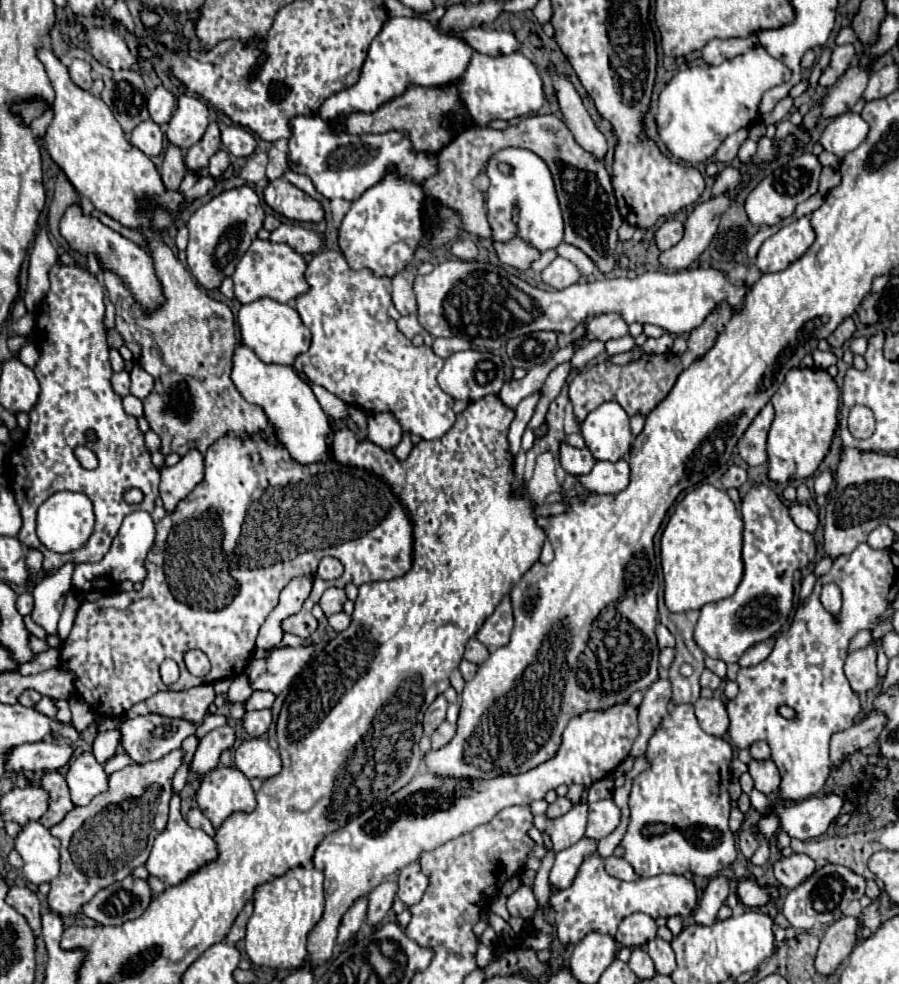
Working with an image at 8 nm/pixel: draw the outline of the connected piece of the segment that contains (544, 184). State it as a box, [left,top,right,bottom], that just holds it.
[486,147,564,253]

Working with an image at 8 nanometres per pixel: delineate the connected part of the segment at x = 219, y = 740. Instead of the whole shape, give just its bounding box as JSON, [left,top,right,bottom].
[190,725,234,781]

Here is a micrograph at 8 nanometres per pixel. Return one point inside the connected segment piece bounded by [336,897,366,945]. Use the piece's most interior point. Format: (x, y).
(351, 922)

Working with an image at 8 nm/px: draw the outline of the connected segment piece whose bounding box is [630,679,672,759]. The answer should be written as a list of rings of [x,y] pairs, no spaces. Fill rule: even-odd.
[[[658,679],[652,683],[652,687],[646,691],[642,705],[638,707],[638,725],[640,725],[640,735],[636,737],[630,757],[638,759],[644,757],[648,739],[654,735],[656,727],[662,723],[664,715],[668,713],[668,701],[670,701],[672,689],[668,679]]]

